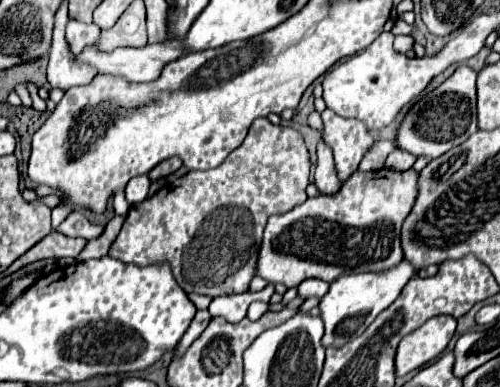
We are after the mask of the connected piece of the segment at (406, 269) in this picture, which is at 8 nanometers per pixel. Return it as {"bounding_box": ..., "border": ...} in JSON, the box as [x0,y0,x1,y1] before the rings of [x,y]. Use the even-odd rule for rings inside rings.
{"bounding_box":[320,259,416,347],"border":[[[402,259],[398,265],[394,265],[386,271],[356,273],[356,275],[338,277],[338,281],[334,281],[330,285],[330,291],[320,301],[320,317],[326,325],[322,345],[324,347],[330,347],[330,345],[340,347],[346,341],[362,335],[364,329],[368,329],[368,325],[378,317],[378,313],[384,311],[386,307],[390,307],[398,299],[400,291],[412,279],[414,273],[416,273],[414,265],[406,259]]]}

